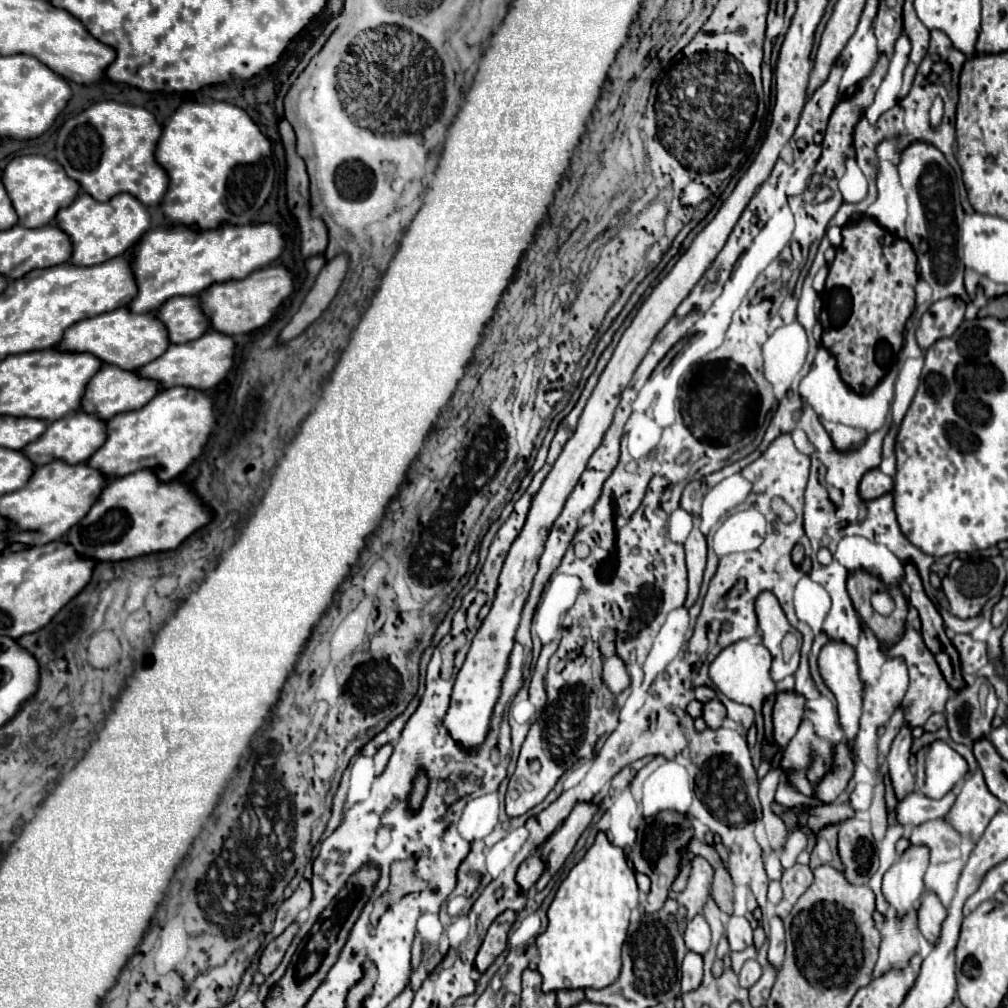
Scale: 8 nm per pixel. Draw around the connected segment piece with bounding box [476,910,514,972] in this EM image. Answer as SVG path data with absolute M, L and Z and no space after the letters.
M506 910L488 928L488 934L476 956L476 968L480 972L484 972L494 962L494 958L506 948L506 936L508 936L508 930L512 924L514 924L514 912Z

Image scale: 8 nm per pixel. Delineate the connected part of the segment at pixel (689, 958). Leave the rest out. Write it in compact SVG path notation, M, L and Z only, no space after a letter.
M686 952L682 962L682 992L698 988L702 982L702 956Z

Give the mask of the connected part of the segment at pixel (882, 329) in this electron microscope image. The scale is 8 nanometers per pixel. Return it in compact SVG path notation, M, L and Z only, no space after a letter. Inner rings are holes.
M864 216L852 226L844 226L842 238L844 240L838 246L836 258L830 264L826 286L822 292L822 310L820 310L822 344L836 358L842 380L852 390L862 394L872 390L880 382L880 378L884 378L884 374L896 362L896 354L902 348L904 324L914 310L914 298L916 298L914 292L914 286L918 282L916 254L908 240L888 232L870 216Z

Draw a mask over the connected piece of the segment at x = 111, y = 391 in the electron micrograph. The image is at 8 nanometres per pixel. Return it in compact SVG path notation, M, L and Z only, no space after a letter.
M104 364L94 376L92 380L88 382L86 386L86 392L82 396L82 404L80 404L80 410L90 414L90 416L96 416L98 420L108 420L116 414L124 414L124 412L132 412L132 410L140 410L146 402L150 402L154 398L154 394L158 392L158 384L152 382L152 380L144 380L144 378L138 378L136 372L128 372L128 370L122 370L118 366L110 366L110 364Z

